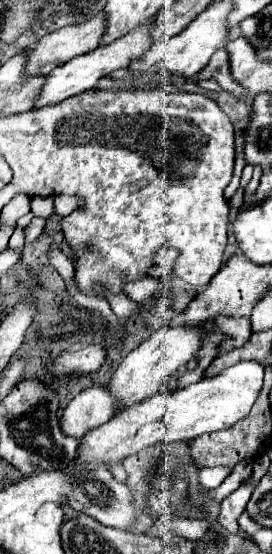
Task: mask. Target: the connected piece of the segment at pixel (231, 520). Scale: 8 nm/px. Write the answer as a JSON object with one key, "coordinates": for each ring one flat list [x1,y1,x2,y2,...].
{"coordinates":[[248,478,246,482,240,484,240,488,236,492,232,492,222,504,220,504,220,514,218,514,218,522,234,536,240,536,240,526,238,526,238,516,246,510,248,504,248,494,252,494,254,490,254,480]]}

